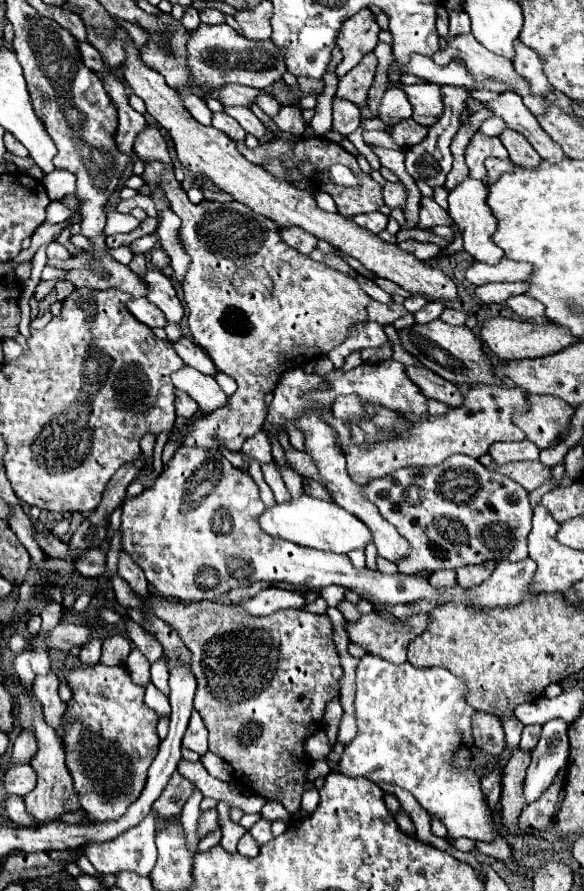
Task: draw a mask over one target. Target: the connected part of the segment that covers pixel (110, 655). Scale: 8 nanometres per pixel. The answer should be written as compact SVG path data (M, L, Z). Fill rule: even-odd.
M114 635L103 641L100 662L104 664L124 664L130 654L130 642L124 636Z

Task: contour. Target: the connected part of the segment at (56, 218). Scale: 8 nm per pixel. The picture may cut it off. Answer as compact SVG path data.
M50 202L46 210L46 222L48 224L58 224L64 222L74 214L74 210L66 208L62 202Z

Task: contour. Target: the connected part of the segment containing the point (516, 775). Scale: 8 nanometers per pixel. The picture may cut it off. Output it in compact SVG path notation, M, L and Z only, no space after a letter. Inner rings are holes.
M516 748L512 757L504 766L504 772L502 772L502 798L500 798L500 804L502 804L504 824L506 824L508 832L512 832L512 834L524 834L518 828L518 816L524 808L522 782L524 782L526 768L528 768L530 762L530 753Z

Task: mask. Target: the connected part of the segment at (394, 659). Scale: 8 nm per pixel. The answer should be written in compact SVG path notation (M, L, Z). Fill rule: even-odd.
M376 612L362 614L358 622L348 622L346 632L352 644L362 646L368 654L386 658L392 664L406 660L406 646L426 628L428 616L416 614L404 622L390 624Z

